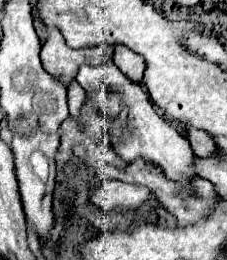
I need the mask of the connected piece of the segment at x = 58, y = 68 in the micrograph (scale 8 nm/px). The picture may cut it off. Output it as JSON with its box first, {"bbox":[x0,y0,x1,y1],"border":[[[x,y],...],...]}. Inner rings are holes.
{"bbox":[40,27,114,85],"border":[[[52,27],[42,47],[40,59],[48,73],[56,75],[64,85],[68,85],[68,81],[78,73],[80,65],[84,63],[93,66],[104,65],[106,61],[112,59],[112,53],[114,49],[110,45],[98,45],[90,49],[72,49],[66,45],[60,29]]]}

